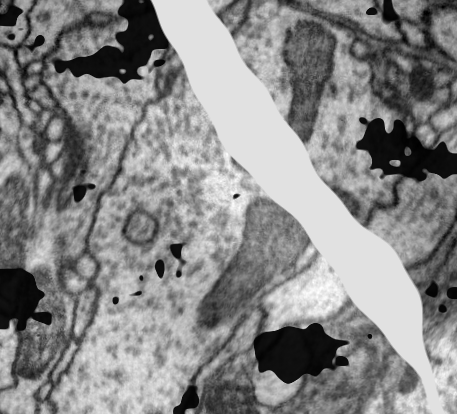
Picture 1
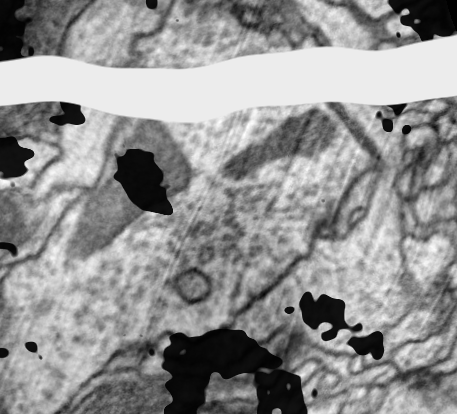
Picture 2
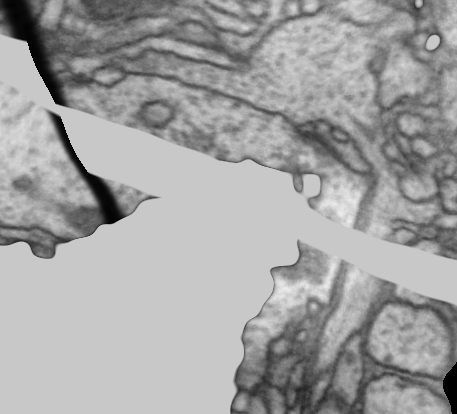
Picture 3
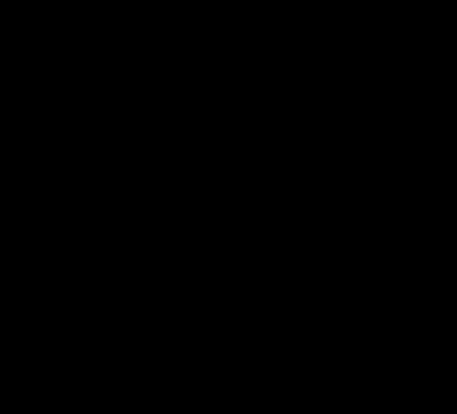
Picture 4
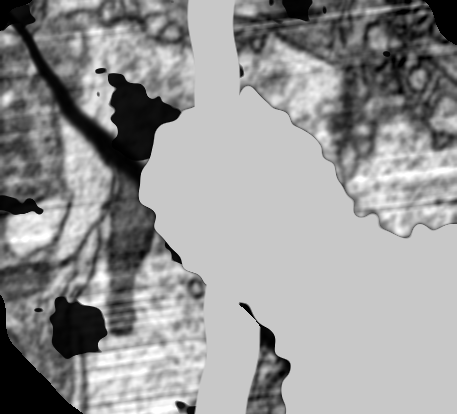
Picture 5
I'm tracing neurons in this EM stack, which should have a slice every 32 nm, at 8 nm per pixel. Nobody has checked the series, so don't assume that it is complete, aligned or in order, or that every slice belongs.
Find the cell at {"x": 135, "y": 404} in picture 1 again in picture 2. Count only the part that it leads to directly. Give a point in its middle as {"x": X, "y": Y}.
{"x": 251, "y": 199}

